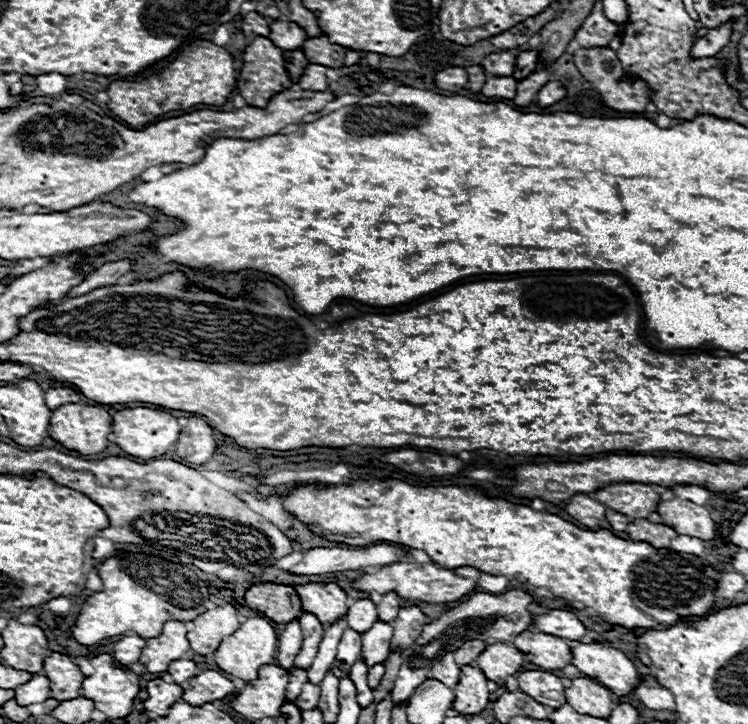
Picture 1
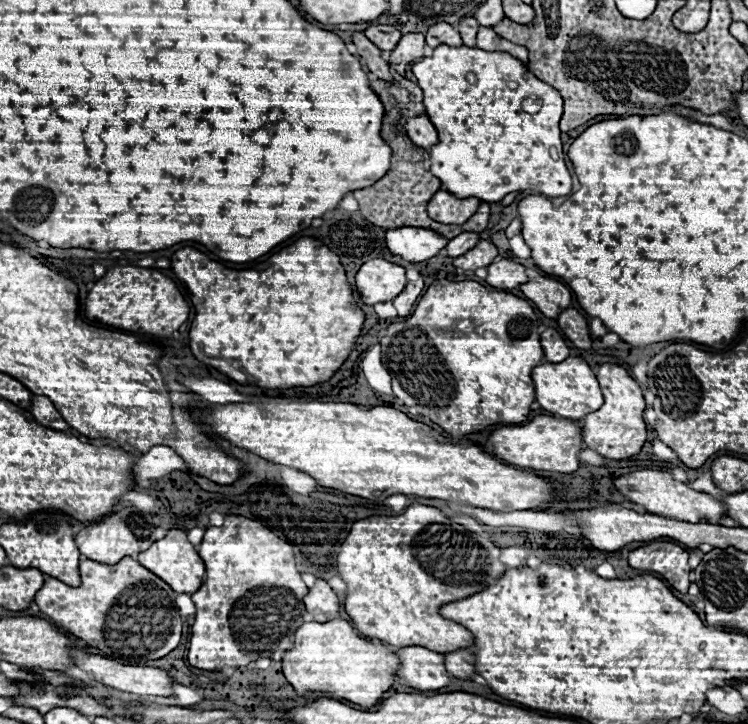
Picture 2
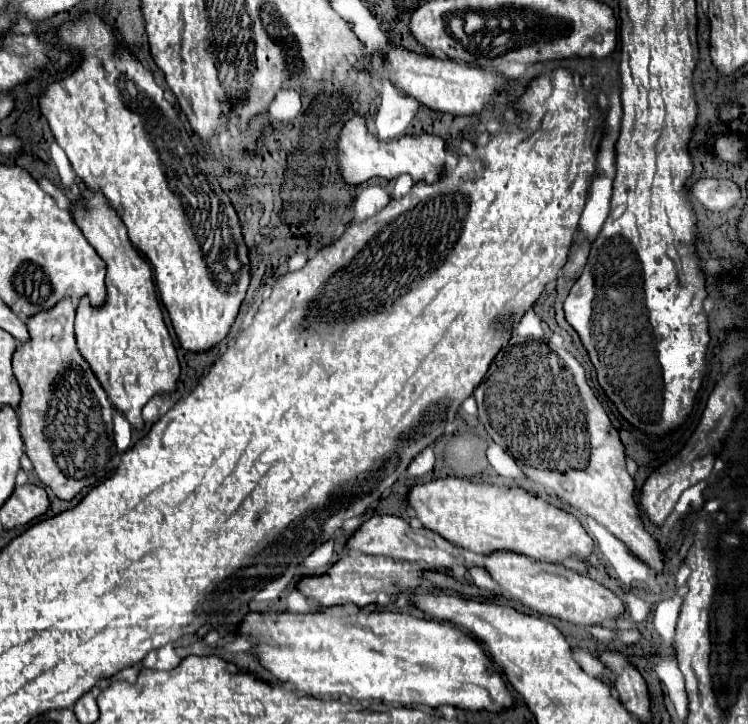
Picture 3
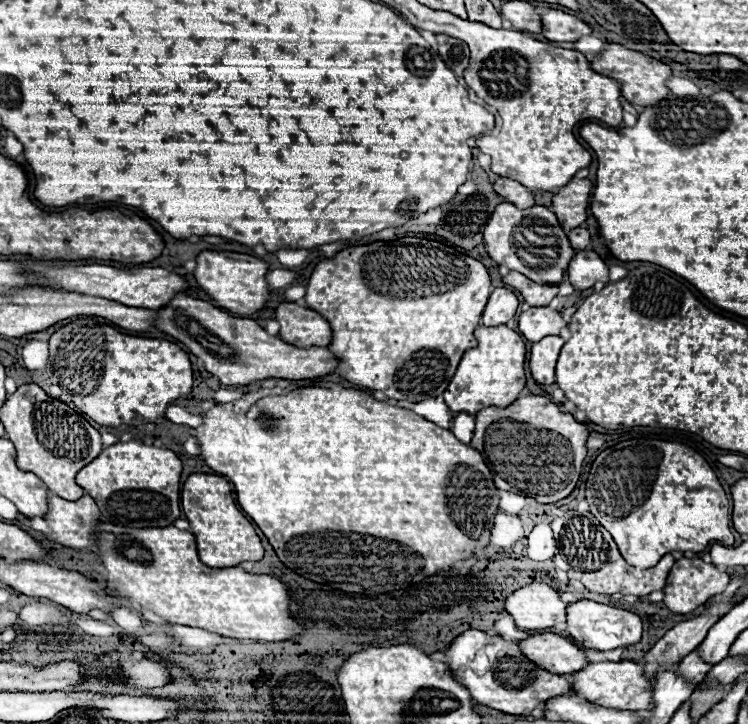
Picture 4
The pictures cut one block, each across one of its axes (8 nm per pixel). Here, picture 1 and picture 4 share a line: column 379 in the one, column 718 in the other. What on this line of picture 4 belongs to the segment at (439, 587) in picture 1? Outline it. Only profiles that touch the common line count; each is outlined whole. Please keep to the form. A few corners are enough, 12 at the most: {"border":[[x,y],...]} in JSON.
{"border":[[680,558],[662,602],[688,614],[724,592],[730,576],[702,558]]}

